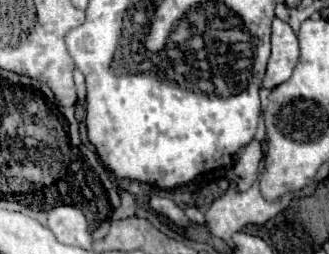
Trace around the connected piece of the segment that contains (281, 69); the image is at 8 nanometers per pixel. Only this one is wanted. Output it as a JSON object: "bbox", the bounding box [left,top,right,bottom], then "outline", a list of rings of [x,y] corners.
{"bbox":[263,18,299,90],"outline":[[[275,18],[273,20],[273,34],[271,34],[271,58],[267,64],[267,74],[263,78],[263,88],[273,90],[281,82],[289,80],[293,68],[299,60],[299,40],[293,28]]]}

